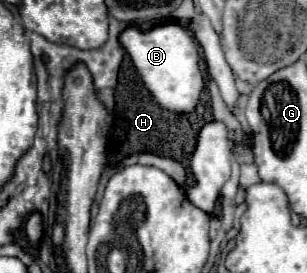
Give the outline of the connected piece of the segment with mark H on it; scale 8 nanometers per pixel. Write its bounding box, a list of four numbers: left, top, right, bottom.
[107,54,211,190]

